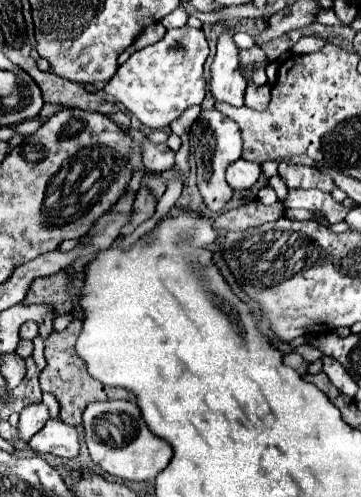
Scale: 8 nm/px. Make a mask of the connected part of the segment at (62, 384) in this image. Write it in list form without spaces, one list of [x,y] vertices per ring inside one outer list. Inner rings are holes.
[[[76,318],[70,322],[70,326],[64,332],[52,332],[46,338],[46,350],[44,350],[46,368],[40,374],[42,390],[48,390],[58,398],[60,418],[64,418],[64,422],[68,422],[72,426],[82,426],[82,412],[90,402],[96,402],[96,400],[136,400],[136,396],[130,390],[110,388],[110,386],[94,380],[88,374],[86,362],[76,354],[76,348],[74,348],[80,330],[82,330],[82,318]],[[86,394],[88,394],[88,400],[82,400],[82,398],[86,398]]]

